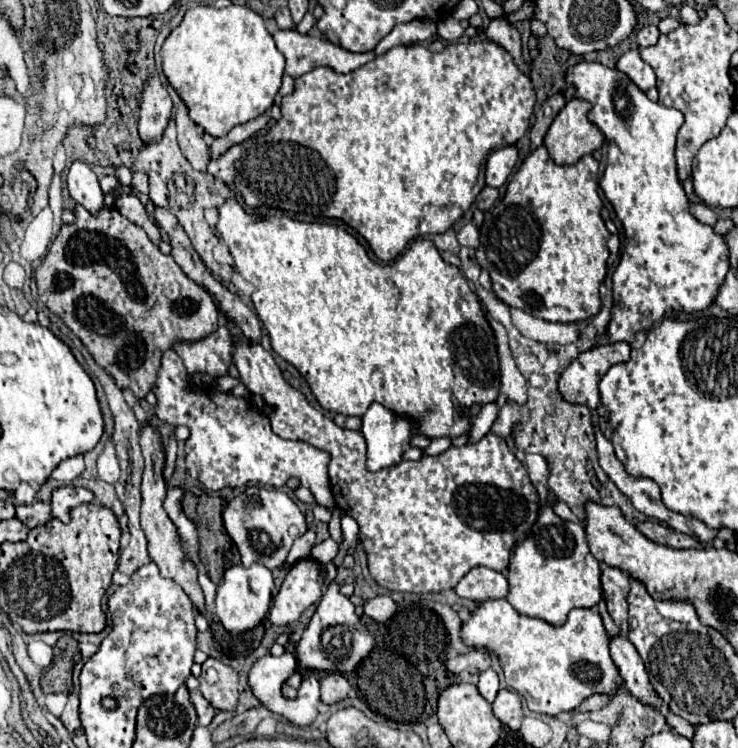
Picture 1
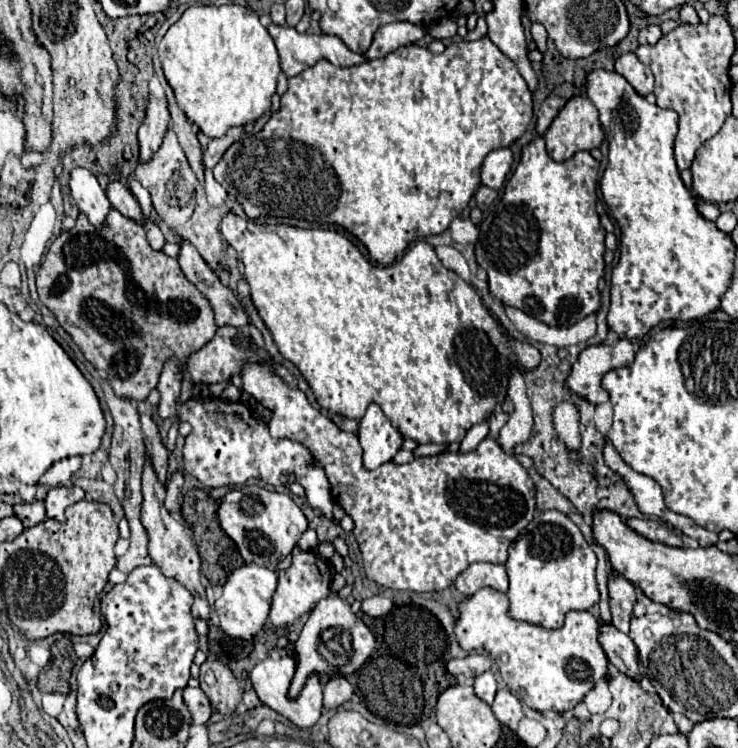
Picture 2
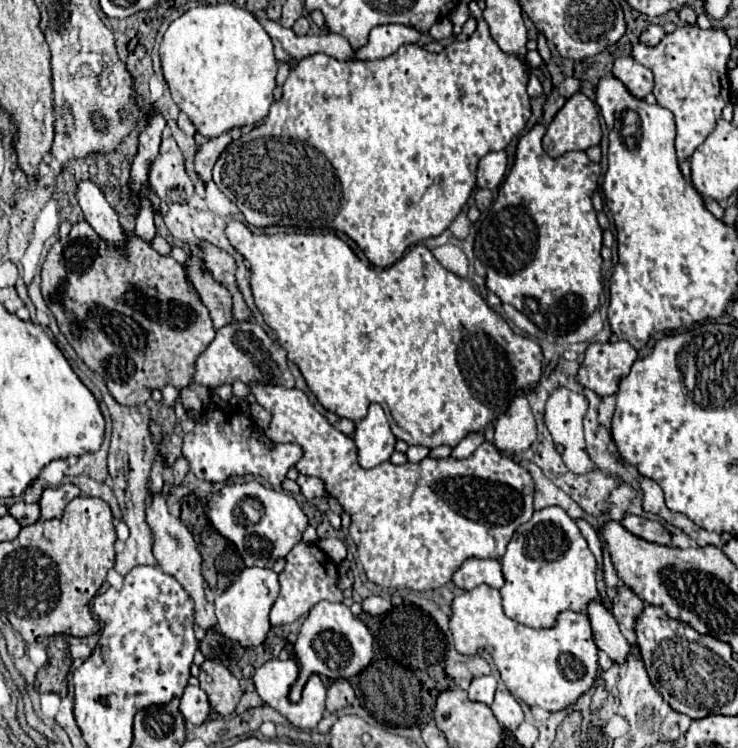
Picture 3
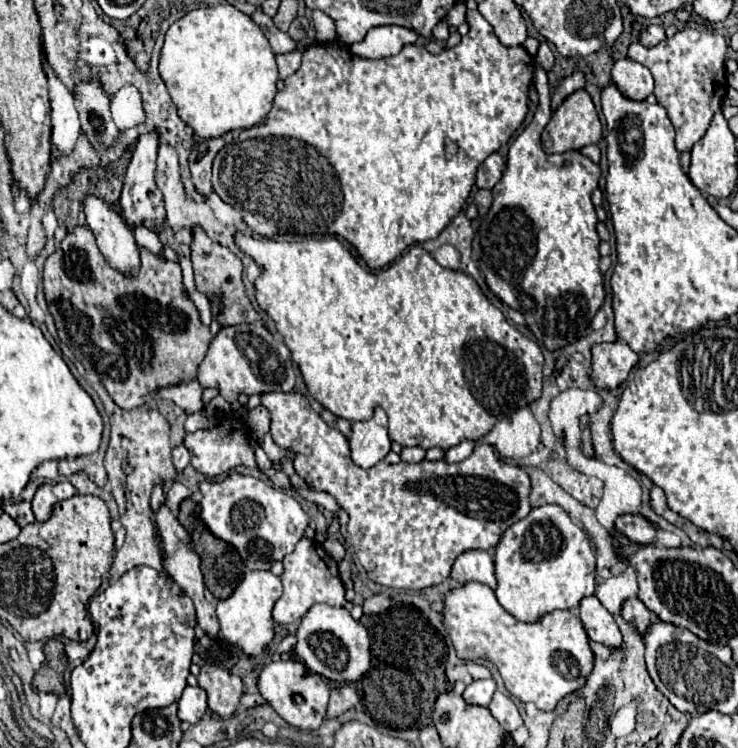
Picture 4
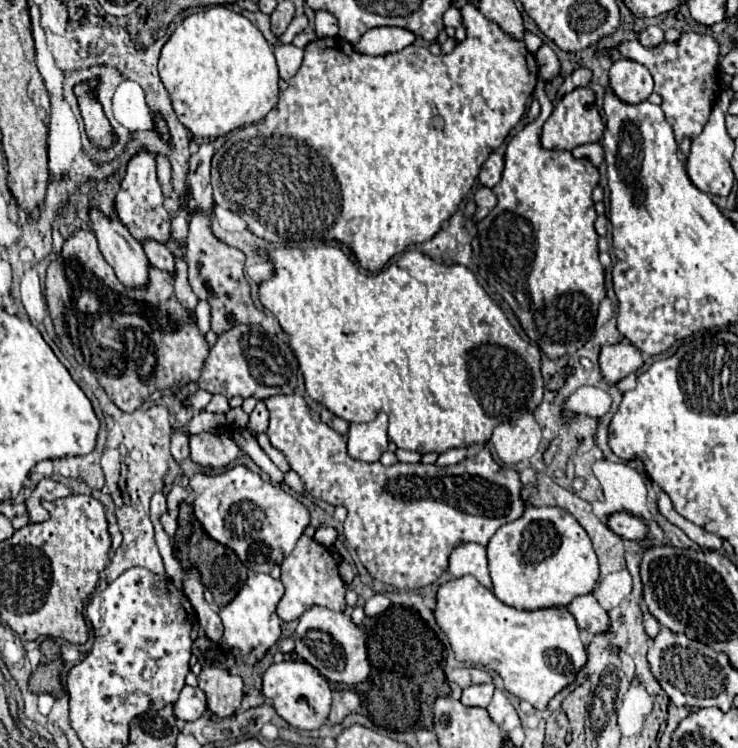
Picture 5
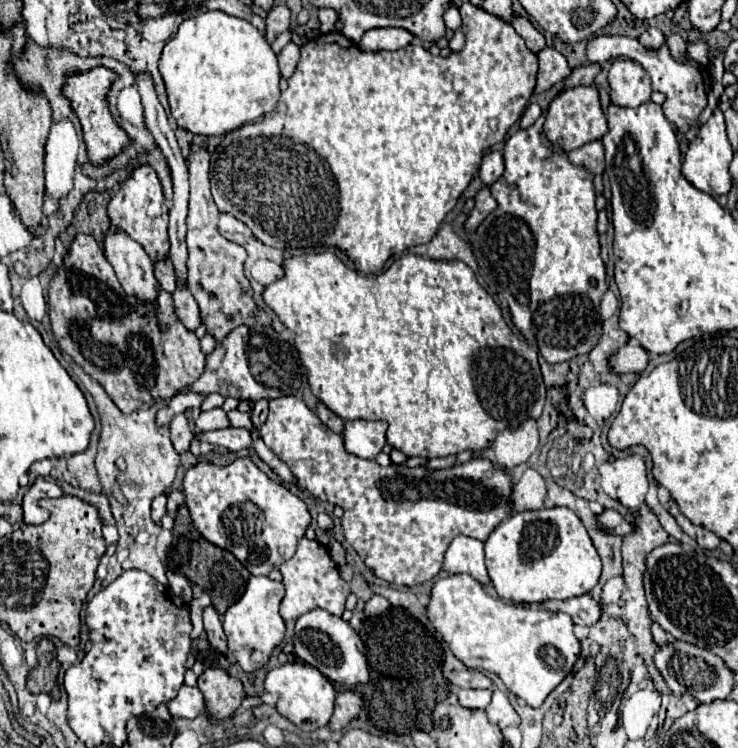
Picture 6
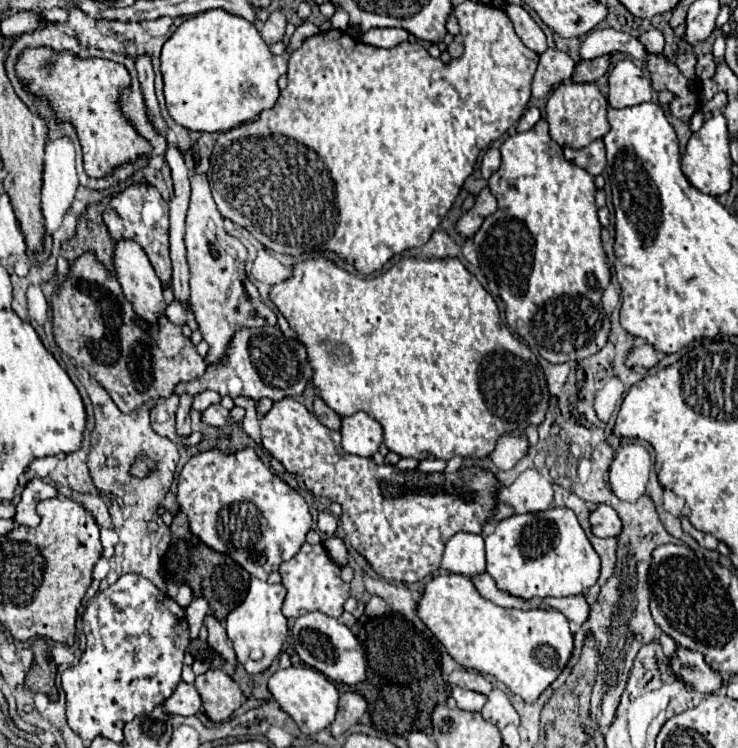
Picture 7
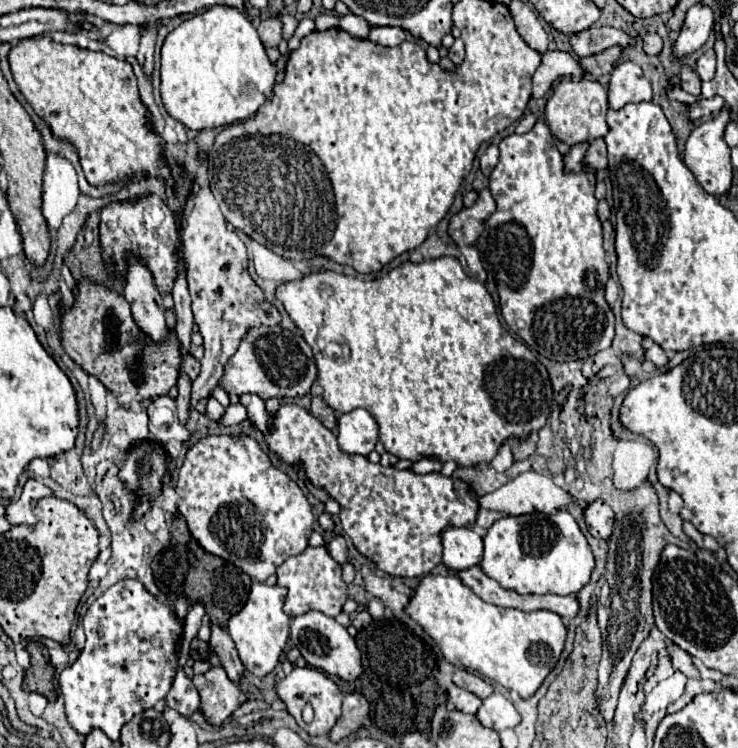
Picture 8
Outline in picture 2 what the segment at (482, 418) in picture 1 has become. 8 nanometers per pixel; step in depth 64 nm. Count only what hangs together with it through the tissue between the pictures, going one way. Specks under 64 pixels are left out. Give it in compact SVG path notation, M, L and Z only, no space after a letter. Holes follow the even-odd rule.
M480 422L468 430L464 440L460 442L460 452L472 452L476 444L480 444L488 436L488 422Z

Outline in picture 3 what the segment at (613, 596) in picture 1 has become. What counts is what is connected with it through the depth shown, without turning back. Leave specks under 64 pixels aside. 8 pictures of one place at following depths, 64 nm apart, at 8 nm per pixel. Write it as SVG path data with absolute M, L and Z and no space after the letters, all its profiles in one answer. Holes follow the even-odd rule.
M618 588L618 604L612 608L612 614L616 616L622 632L630 638L634 634L636 618L642 614L644 602L630 590L630 588Z

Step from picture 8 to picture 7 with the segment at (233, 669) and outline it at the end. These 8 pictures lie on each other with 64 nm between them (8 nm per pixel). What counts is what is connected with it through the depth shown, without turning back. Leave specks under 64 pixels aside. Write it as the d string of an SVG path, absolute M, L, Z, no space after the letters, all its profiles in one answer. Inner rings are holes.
M212 614L206 616L206 626L208 626L208 644L210 644L210 648L214 648L230 664L230 668L236 668L236 664L238 664L236 654L234 654L232 642L230 642L224 626Z

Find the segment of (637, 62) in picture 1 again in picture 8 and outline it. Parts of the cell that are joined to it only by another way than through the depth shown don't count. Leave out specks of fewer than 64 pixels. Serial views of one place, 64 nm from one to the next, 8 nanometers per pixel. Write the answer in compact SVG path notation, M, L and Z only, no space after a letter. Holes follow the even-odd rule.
M624 60L620 62L610 78L608 86L608 104L612 110L620 110L628 102L650 102L652 88L644 78L638 64Z

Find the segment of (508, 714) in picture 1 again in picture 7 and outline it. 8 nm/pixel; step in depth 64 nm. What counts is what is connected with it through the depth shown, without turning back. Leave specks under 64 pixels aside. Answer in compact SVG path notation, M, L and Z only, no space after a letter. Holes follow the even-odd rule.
M496 688L488 694L488 702L482 708L482 718L486 722L498 726L500 730L508 724L514 724L514 726L520 724L520 716L514 710L514 706L510 704L508 696L502 690L496 690Z

